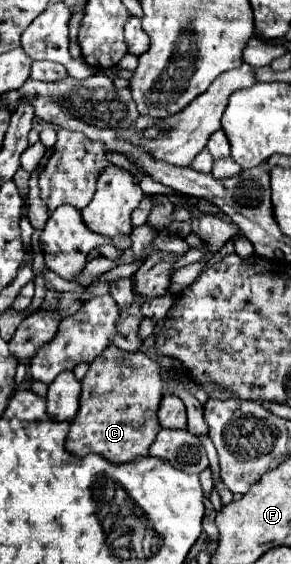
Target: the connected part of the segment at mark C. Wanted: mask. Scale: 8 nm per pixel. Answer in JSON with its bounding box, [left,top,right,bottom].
[66,345,162,463]

